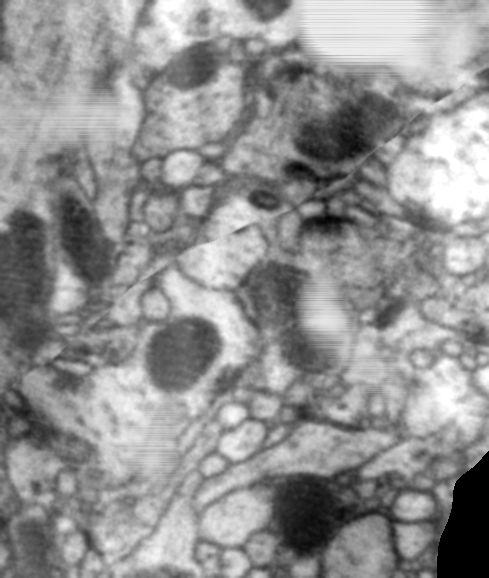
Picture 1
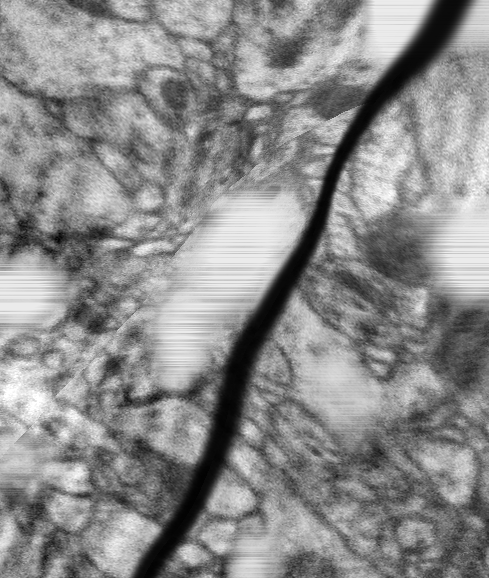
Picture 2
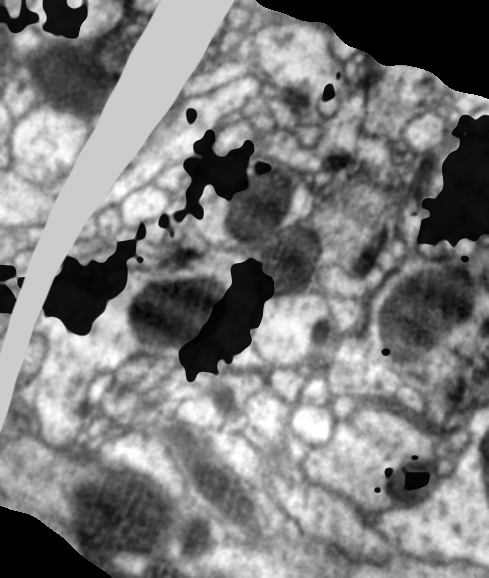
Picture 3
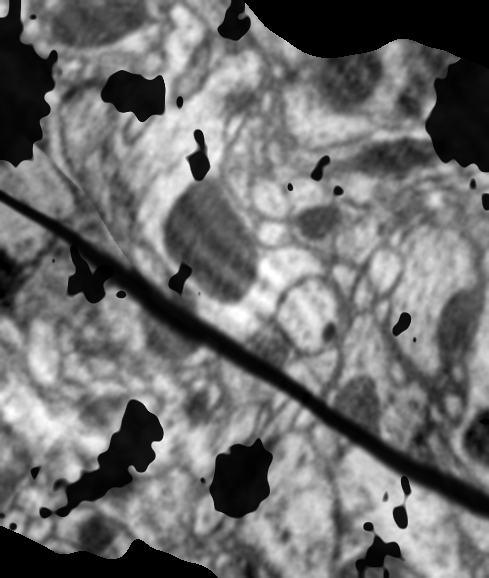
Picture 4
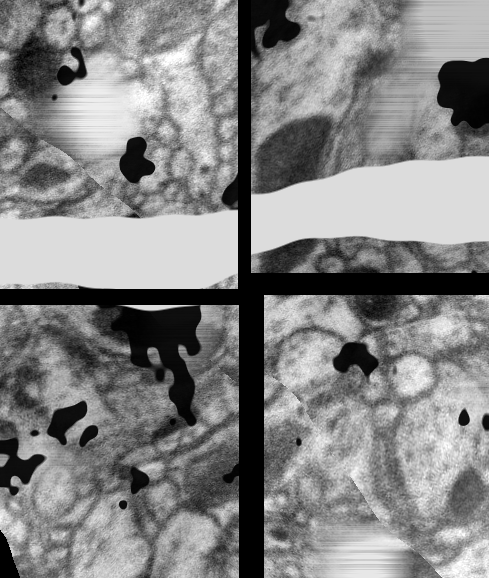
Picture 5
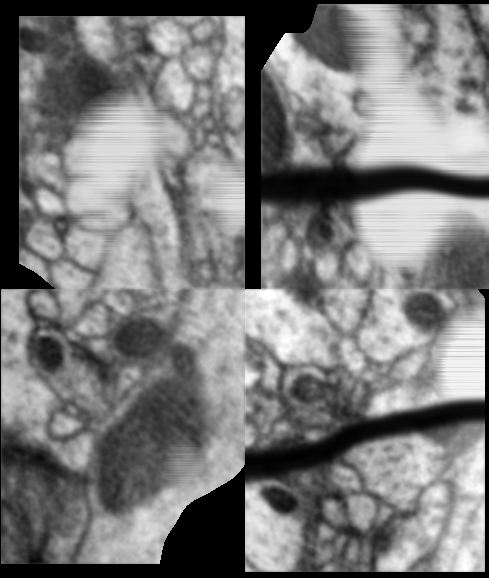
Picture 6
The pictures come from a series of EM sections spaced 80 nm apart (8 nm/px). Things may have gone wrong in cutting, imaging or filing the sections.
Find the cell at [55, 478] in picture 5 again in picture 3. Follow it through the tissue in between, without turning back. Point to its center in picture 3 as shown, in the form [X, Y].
[424, 132]

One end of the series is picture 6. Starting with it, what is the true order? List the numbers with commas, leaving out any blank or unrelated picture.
6, 2, 1, 3, 4, 5

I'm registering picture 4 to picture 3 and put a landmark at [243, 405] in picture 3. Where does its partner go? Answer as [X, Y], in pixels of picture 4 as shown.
[332, 229]

